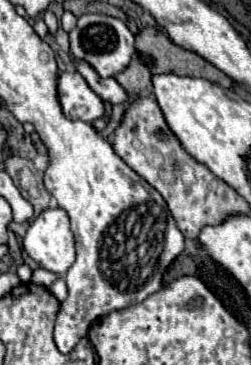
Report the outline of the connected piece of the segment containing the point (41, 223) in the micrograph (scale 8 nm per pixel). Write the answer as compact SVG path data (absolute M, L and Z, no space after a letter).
M43 210L31 222L23 238L23 248L39 266L63 276L75 262L75 238L65 210Z

